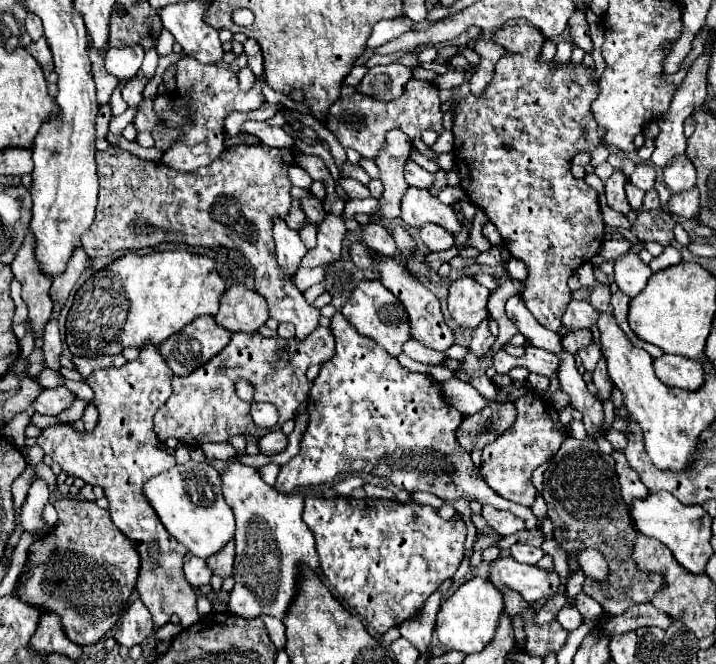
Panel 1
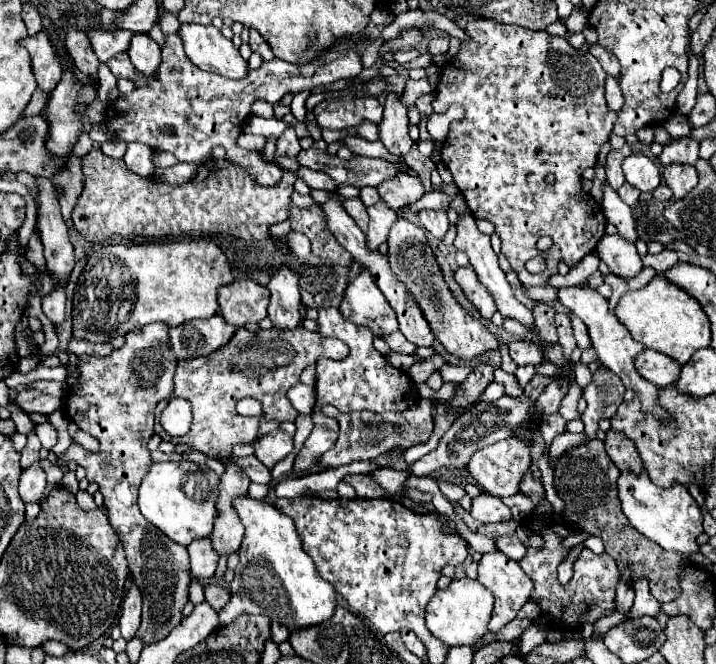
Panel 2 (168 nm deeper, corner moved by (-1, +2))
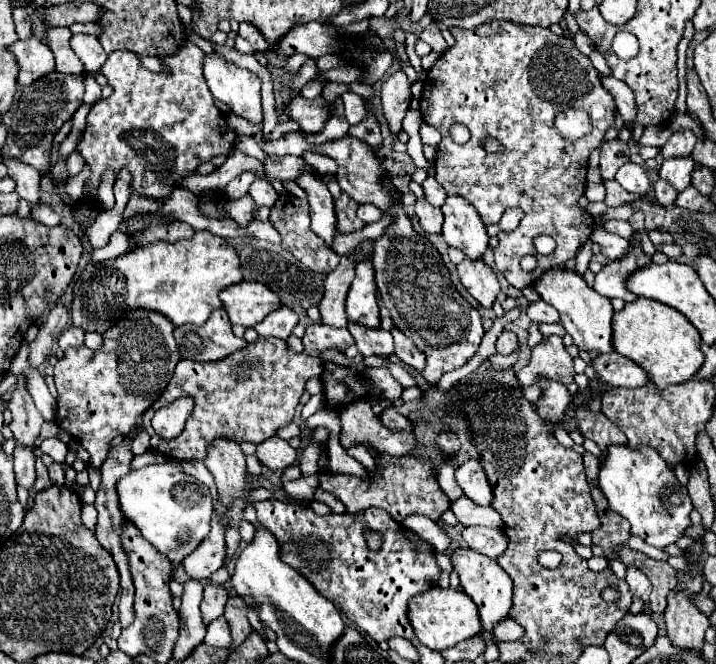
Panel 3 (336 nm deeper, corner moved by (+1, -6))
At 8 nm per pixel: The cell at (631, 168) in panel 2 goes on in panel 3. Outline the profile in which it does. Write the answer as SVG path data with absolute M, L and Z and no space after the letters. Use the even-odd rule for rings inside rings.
M625 163L615 179L621 183L623 189L635 193L635 195L647 195L649 189L651 189L651 183L649 183L649 177L647 177L647 171L637 165L637 163Z

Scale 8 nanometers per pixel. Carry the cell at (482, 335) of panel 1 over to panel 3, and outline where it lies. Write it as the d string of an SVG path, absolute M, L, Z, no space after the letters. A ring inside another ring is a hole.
M441 431L437 435L437 445L443 453L457 453L459 451L459 439L455 433L449 433L449 431Z

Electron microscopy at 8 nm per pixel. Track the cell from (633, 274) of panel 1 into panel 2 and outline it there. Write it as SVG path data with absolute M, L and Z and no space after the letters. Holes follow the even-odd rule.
M619 233L605 235L597 245L597 253L615 275L625 279L635 277L643 267L635 243L623 239Z

